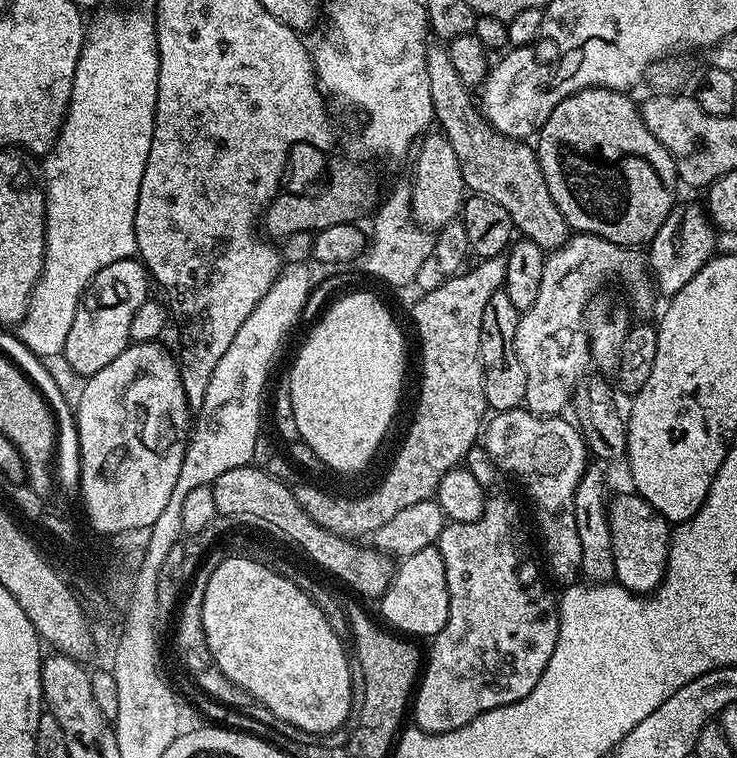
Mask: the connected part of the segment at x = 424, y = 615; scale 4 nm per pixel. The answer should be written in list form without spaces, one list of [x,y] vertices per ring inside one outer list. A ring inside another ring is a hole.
[[[431,546],[419,552],[403,557],[395,565],[390,586],[379,597],[380,612],[383,623],[391,626],[397,633],[408,638],[436,636],[450,610],[450,594],[446,586],[446,562],[442,562],[439,547]],[[393,624],[393,625],[392,625]]]

